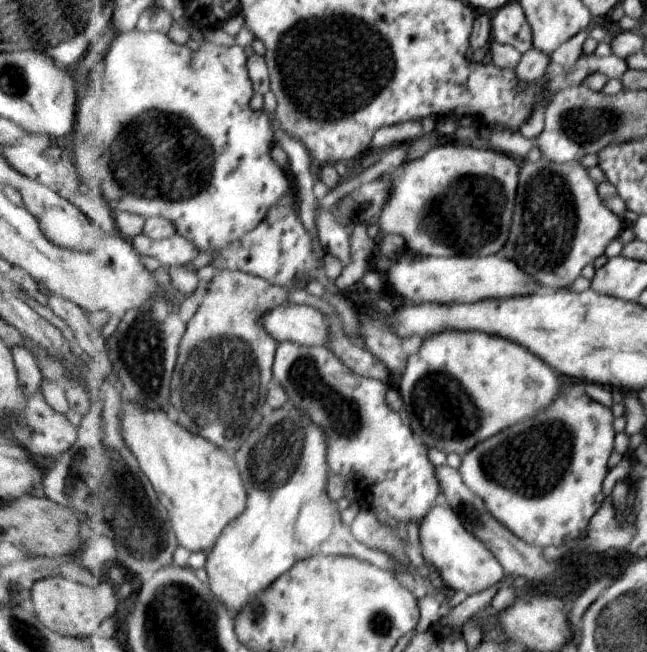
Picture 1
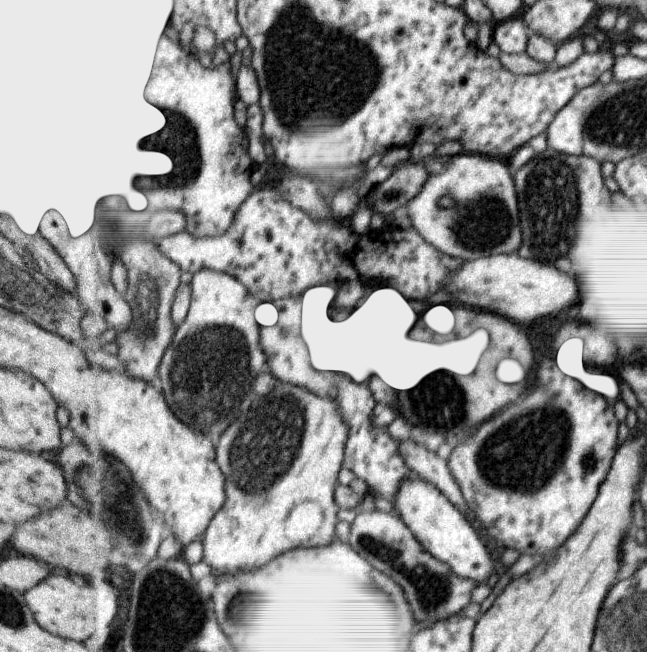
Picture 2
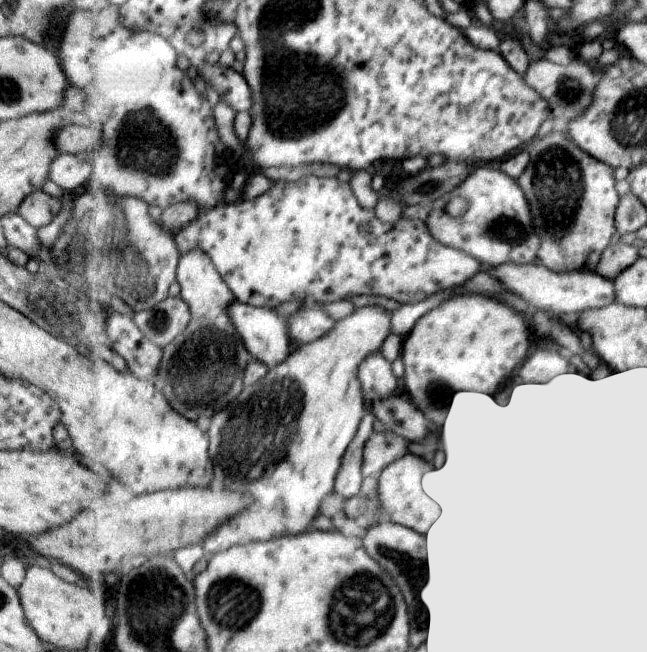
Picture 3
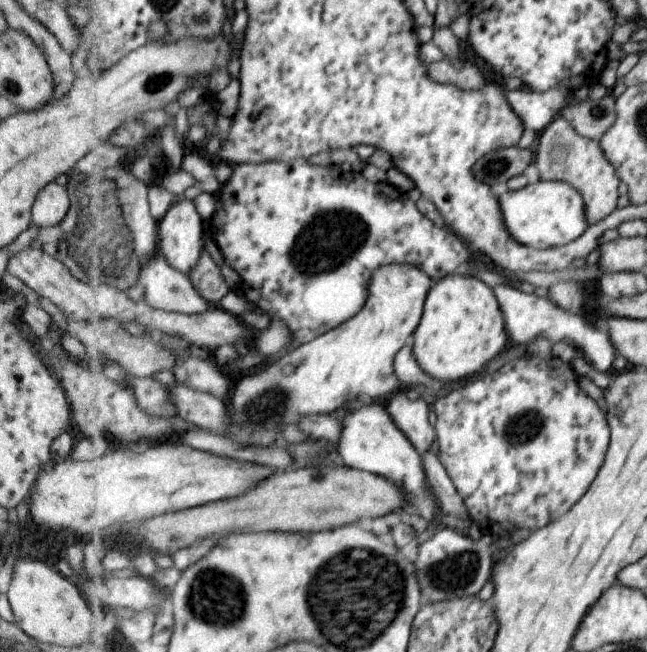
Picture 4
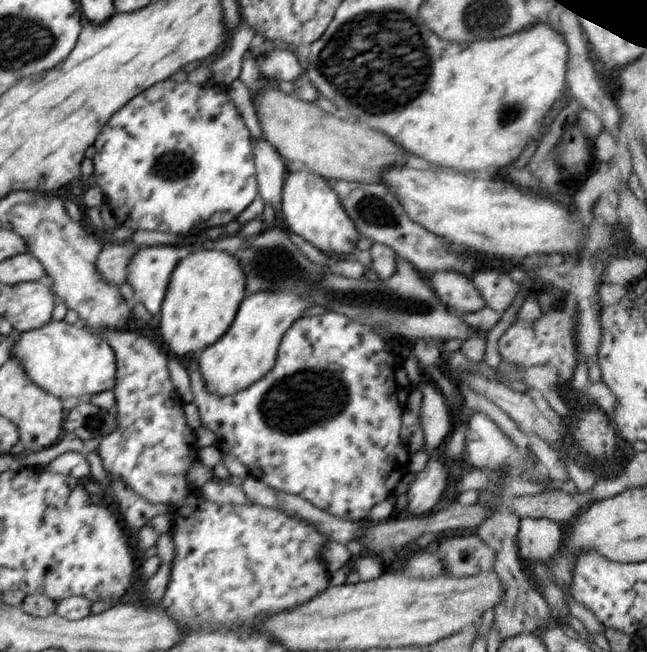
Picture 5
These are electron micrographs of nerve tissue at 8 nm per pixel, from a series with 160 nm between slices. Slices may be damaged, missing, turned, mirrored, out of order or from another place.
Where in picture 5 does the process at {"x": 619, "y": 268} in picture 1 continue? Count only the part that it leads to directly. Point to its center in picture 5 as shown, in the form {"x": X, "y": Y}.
{"x": 21, "y": 266}

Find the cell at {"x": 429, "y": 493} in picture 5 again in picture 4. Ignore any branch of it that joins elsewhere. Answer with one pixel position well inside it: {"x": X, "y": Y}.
{"x": 181, "y": 238}

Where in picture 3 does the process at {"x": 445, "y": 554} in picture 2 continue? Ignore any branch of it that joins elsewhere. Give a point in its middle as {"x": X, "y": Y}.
{"x": 411, "y": 492}

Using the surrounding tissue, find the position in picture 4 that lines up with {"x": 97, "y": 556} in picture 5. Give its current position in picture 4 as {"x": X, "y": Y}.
{"x": 469, "y": 38}

